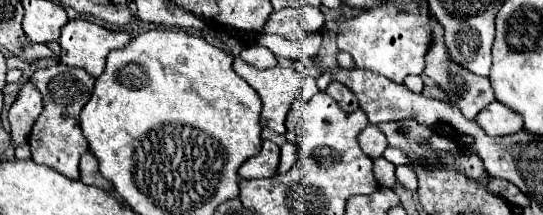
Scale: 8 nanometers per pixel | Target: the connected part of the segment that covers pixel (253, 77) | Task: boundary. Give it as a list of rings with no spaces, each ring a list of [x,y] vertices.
[[[242,59],[234,61],[234,71],[252,87],[262,99],[262,125],[284,135],[286,113],[302,95],[302,75],[294,69],[254,69]]]

